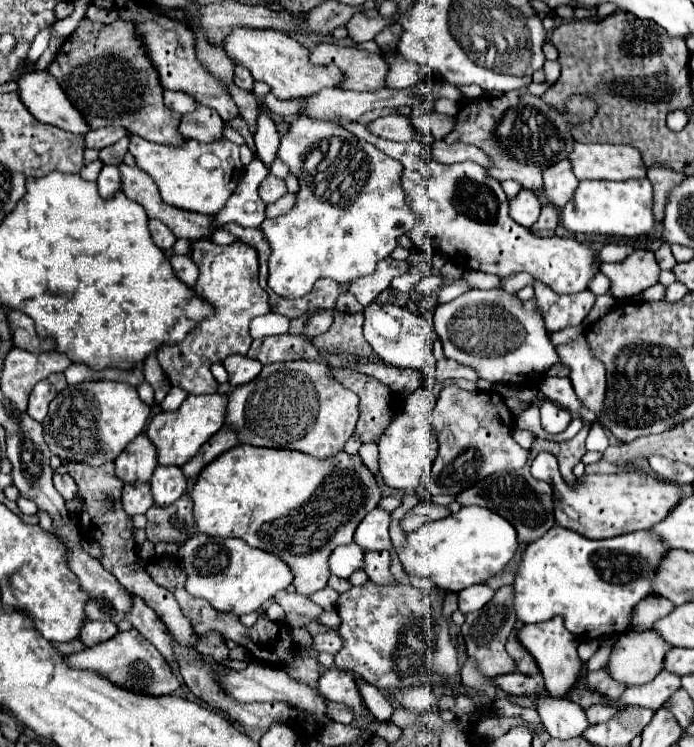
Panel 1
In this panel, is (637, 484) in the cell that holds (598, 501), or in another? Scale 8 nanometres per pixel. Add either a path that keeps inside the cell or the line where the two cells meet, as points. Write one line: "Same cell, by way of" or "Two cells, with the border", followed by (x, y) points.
Same cell, by way of (617, 490)

